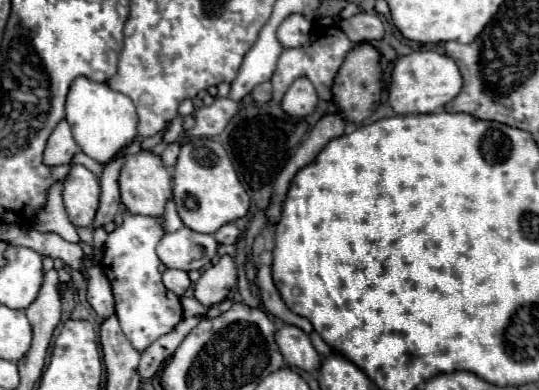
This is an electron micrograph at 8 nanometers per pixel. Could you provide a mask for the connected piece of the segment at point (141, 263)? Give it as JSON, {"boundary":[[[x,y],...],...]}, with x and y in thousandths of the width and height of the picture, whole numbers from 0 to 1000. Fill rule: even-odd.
{"boundary":[[[228,546],[228,572],[202,597],[195,623],[195,649],[187,690],[206,721],[213,756],[213,803],[221,813],[224,844],[254,900],[269,900],[288,869],[325,844],[336,823],[336,772],[317,751],[310,756],[306,731],[299,726],[295,659],[288,649],[291,623],[302,608],[302,562]]]}

